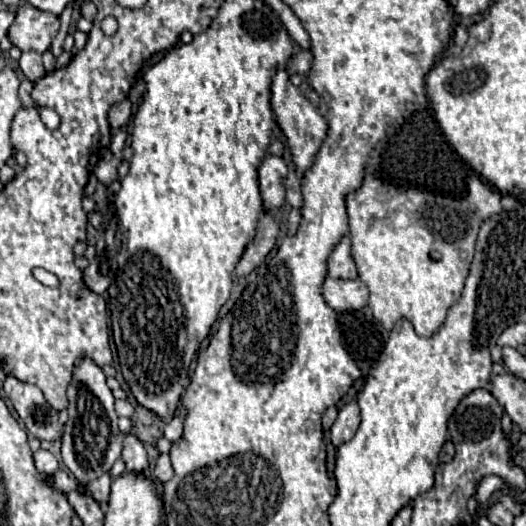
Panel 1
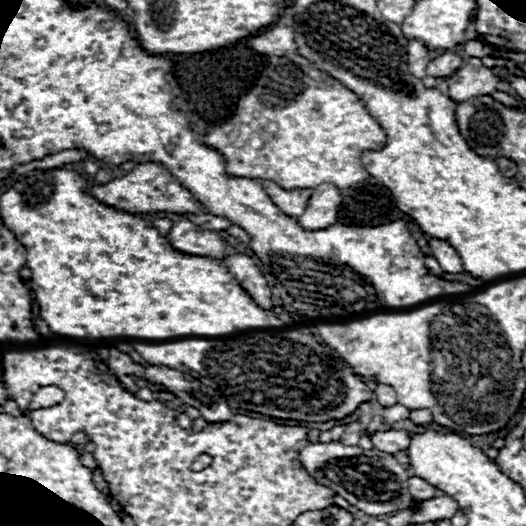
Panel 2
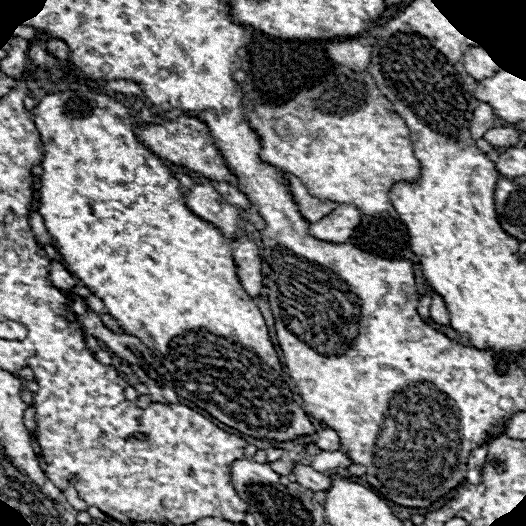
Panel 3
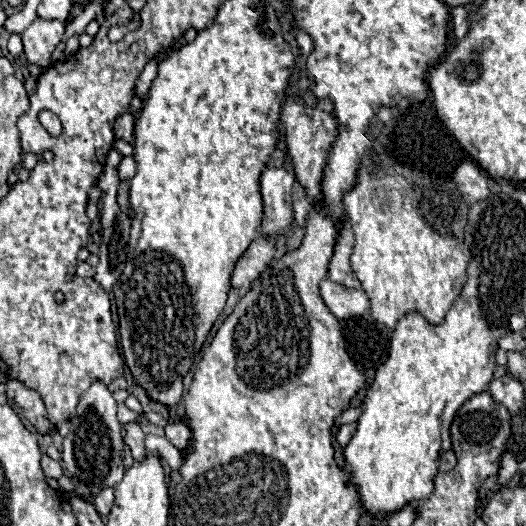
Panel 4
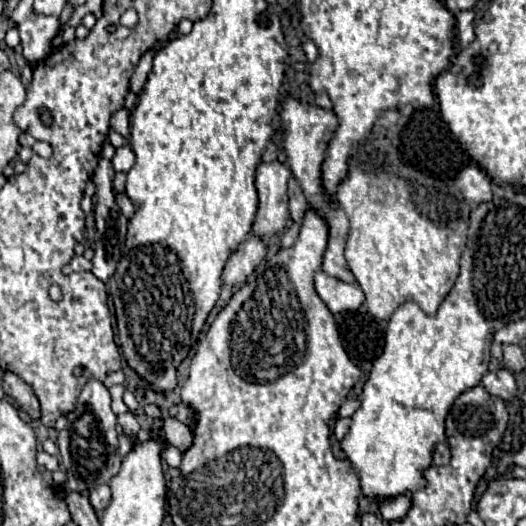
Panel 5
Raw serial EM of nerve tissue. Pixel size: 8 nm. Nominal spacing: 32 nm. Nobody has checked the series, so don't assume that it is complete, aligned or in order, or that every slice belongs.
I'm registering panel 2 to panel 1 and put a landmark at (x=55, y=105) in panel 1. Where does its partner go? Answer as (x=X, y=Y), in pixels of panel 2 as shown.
(x=39, y=384)

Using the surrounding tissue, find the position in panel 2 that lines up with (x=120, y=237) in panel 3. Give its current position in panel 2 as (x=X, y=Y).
(x=124, y=306)

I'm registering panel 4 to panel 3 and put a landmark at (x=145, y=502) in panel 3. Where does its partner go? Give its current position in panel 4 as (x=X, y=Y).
(x=9, y=337)

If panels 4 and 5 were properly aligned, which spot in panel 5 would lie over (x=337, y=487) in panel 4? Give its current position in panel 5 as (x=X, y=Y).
(x=333, y=481)

